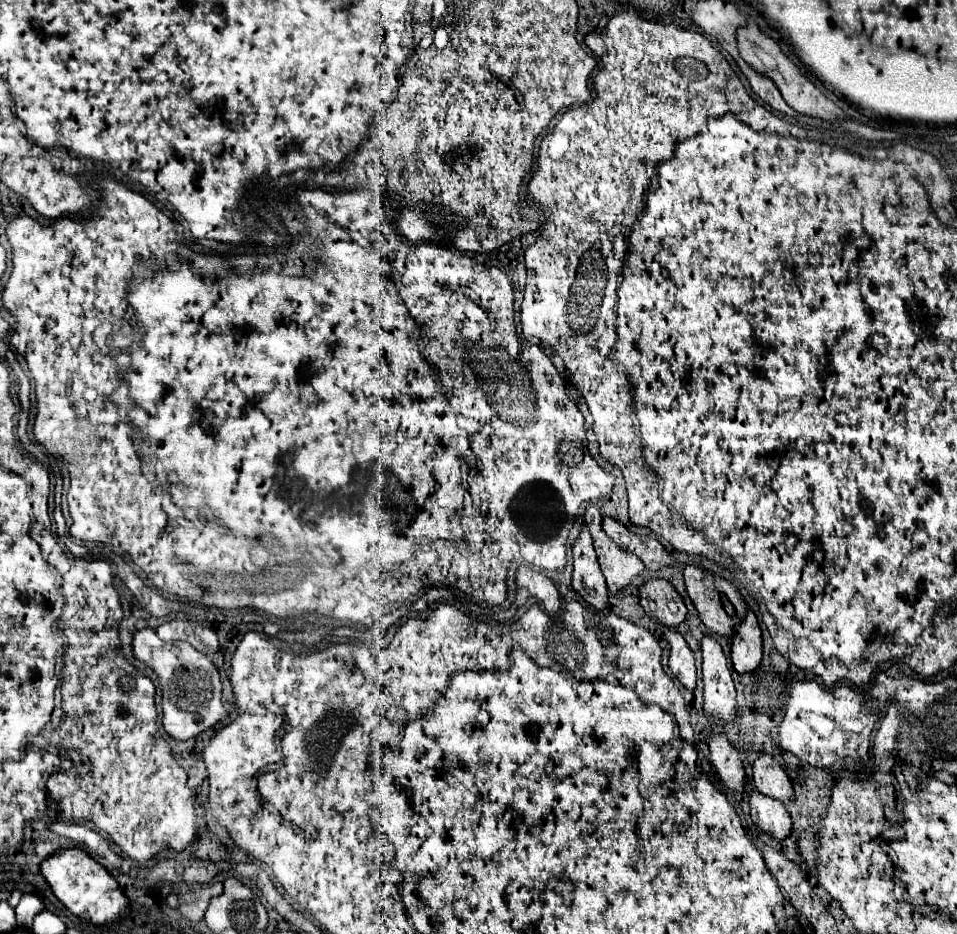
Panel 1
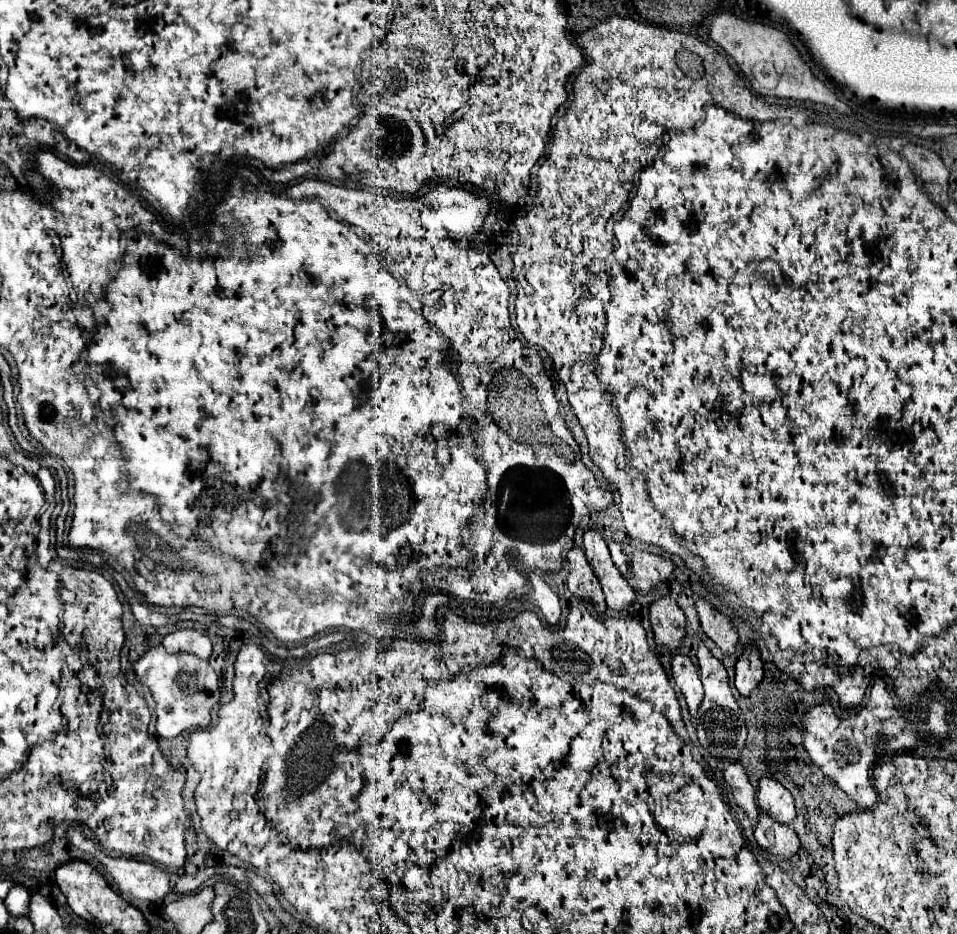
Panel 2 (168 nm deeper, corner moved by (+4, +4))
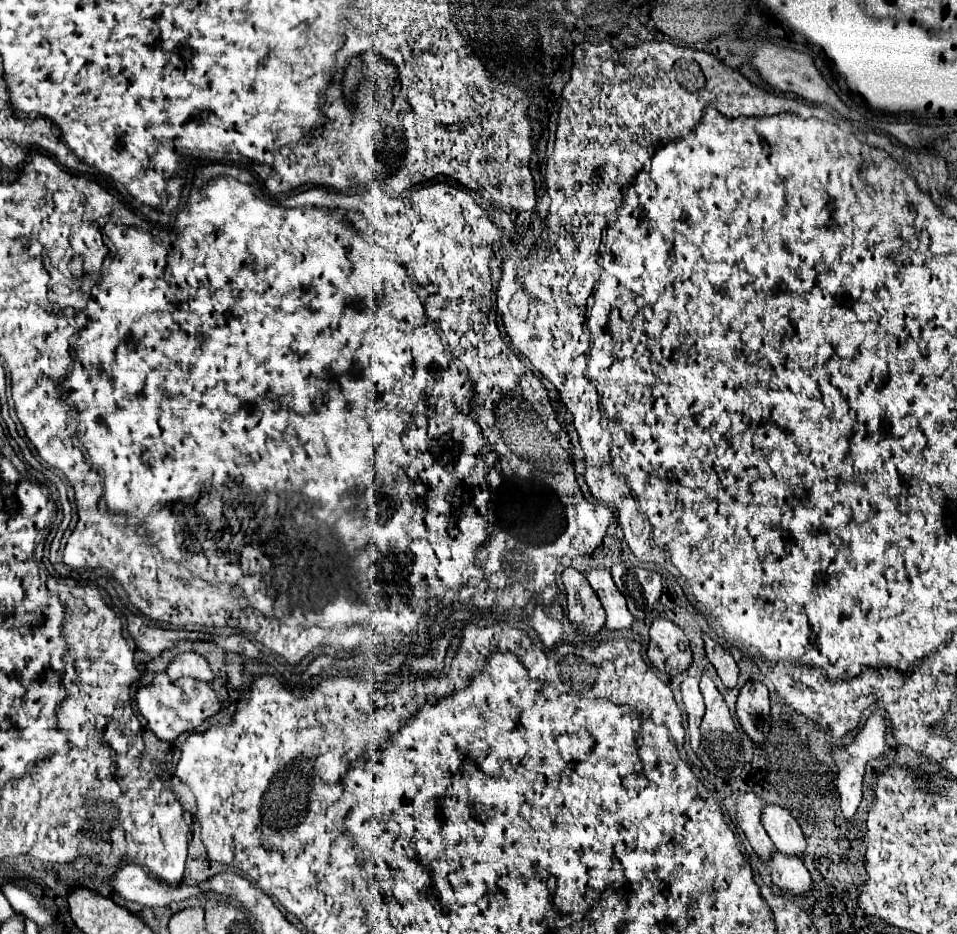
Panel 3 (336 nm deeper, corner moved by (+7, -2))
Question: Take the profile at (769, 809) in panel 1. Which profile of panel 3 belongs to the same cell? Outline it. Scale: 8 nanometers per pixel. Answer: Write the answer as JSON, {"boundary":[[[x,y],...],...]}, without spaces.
{"boundary":[[[774,851],[774,857],[766,867],[772,875],[772,883],[784,893],[790,893],[794,897],[804,897],[814,889],[812,877],[800,857],[786,857]]]}

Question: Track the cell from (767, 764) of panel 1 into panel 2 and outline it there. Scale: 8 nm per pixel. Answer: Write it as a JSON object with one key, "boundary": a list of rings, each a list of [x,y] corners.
{"boundary":[[[761,777],[759,793],[757,793],[757,803],[759,803],[759,809],[767,811],[779,823],[791,825],[791,821],[795,819],[793,795],[777,779]]]}

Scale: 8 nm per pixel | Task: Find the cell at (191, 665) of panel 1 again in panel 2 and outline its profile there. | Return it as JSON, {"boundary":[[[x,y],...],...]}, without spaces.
{"boundary":[[[161,645],[151,647],[137,663],[135,673],[157,701],[157,735],[173,739],[185,729],[211,725],[211,709],[219,701],[219,679],[209,661],[191,653],[167,653]]]}

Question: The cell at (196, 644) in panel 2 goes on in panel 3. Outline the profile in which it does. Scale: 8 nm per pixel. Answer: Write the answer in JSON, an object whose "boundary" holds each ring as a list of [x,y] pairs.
{"boundary":[[[182,653],[182,655],[178,655],[168,665],[168,671],[166,673],[168,673],[170,681],[176,681],[180,677],[192,677],[192,679],[210,683],[212,677],[214,677],[212,671],[210,671],[208,661],[202,655],[198,655],[198,653]]]}

